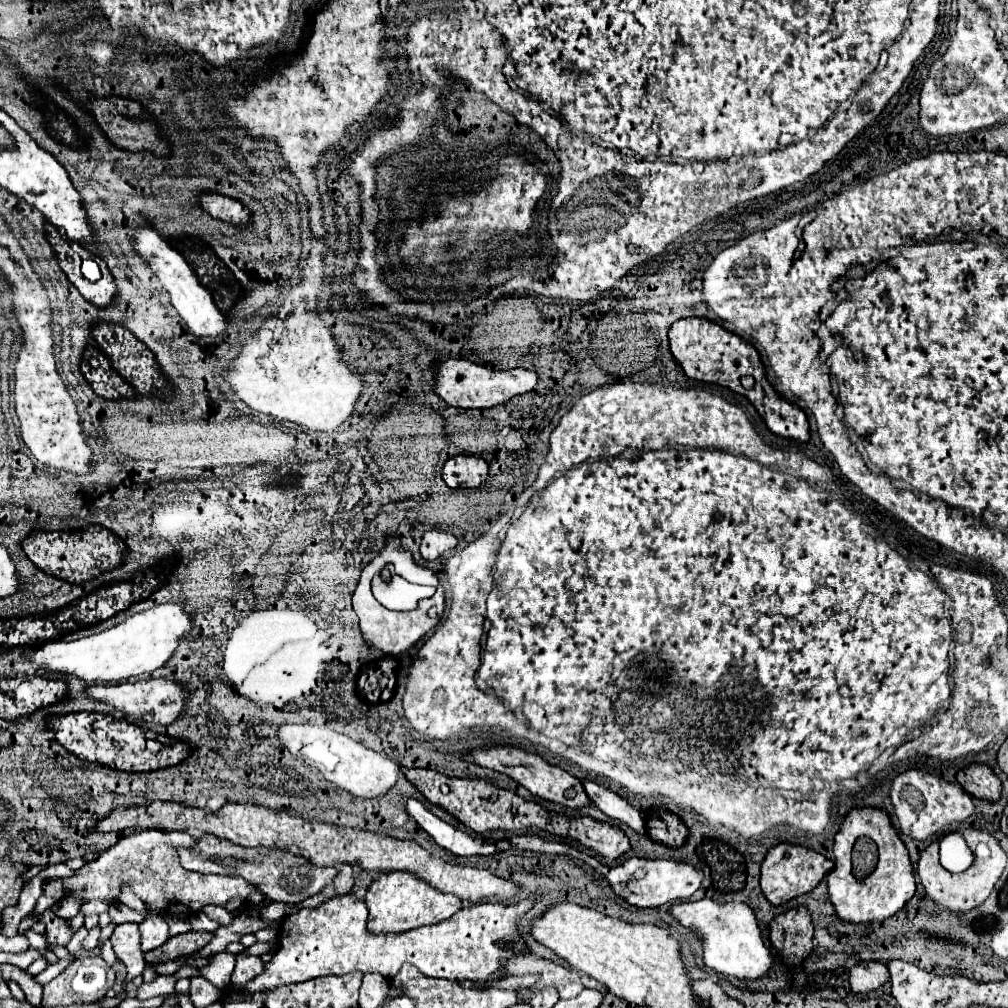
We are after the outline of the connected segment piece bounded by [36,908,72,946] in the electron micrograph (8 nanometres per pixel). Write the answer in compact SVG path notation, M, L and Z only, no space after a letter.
M52 908L38 914L36 920L46 924L46 940L50 946L66 946L70 942L70 938L72 938L70 924L64 922L62 918L58 918Z

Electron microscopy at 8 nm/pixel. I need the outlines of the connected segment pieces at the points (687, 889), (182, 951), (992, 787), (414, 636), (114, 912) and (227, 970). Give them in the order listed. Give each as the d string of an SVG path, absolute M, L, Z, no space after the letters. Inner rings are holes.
M630 858L620 866L608 870L608 882L614 894L638 908L654 908L672 900L686 900L700 888L700 880L702 880L702 872L698 872L690 864L680 864L674 860Z
M186 932L186 934L172 936L170 942L166 942L166 946L146 952L144 962L148 968L156 968L162 962L176 960L180 956L188 956L188 954L200 950L202 946L206 946L210 942L210 938L212 938L210 932Z
M972 764L966 766L964 770L958 772L958 784L970 792L974 798L986 800L986 802L996 802L1002 792L1002 782L1000 778L992 772L990 766L986 764Z
M390 540L388 546L382 550L382 554L378 554L364 570L362 570L362 576L360 576L360 582L354 590L354 596L352 596L352 606L354 606L354 612L358 614L360 618L360 630L362 630L362 638L372 644L374 648L382 650L384 654L390 654L390 656L396 656L404 650L408 650L410 646L414 646L428 630L432 630L438 620L440 620L440 614L428 614L428 610L424 612L390 612L388 608L384 608L372 594L372 582L378 574L382 574L386 570L386 564L388 562L394 562L394 556L398 552L398 542ZM424 626L424 628L422 628Z
M112 904L110 906L110 910L108 910L108 914L110 914L110 918L112 918L112 922L114 924L124 924L124 922L140 922L144 916L140 916L138 912L134 912L134 910L130 910L128 906L124 906L124 904Z
M220 952L220 954L214 954L210 956L210 962L202 968L198 968L200 976L204 976L206 980L210 980L216 988L226 988L228 982L230 982L230 976L232 976L232 970L234 970L234 954L228 954L228 952Z

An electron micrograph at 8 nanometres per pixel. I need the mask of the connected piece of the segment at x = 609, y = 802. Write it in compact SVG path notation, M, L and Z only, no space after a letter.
M584 782L584 790L590 796L590 800L606 816L618 820L620 824L630 826L636 834L646 836L646 820L644 820L644 816L636 808L632 808L624 798L620 798L612 790L608 790L608 788L600 786L600 784L594 784L594 782Z

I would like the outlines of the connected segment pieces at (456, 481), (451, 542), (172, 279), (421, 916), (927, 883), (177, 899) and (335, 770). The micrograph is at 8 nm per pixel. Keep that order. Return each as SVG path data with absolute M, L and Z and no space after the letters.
M452 456L442 470L442 478L450 488L476 488L488 478L488 462L482 456Z
M430 530L424 534L422 544L420 544L420 554L426 564L432 564L436 558L446 554L456 546L456 538L450 532L442 530Z
M138 228L134 238L132 238L132 248L134 252L138 252L152 268L152 272L160 278L162 286L168 290L174 308L178 310L180 318L188 324L190 332L198 338L210 338L210 340L218 340L224 336L226 328L228 328L228 320L226 316L218 310L218 306L214 304L214 298L210 294L210 290L206 290L198 276L194 274L194 270L188 266L188 262L182 258L180 252L176 252L174 248L170 248L156 230L150 228Z
M388 872L374 880L366 894L368 928L374 934L400 934L420 926L438 924L460 910L462 900L452 894L442 894L430 884L418 880L408 872Z
M974 828L964 830L964 838L970 846L970 850L974 852L974 862L968 870L964 872L948 872L942 864L940 864L940 856L938 856L938 840L934 840L920 856L918 860L918 876L920 876L920 884L924 886L926 894L942 908L950 910L950 912L970 912L974 908L978 908L980 904L986 902L986 898L990 896L994 884L998 882L1000 874L1006 868L1006 854L1000 848L1000 844L996 842L996 838L988 832L980 832Z
M158 828L144 830L140 834L126 836L118 840L114 846L104 850L96 860L84 864L72 876L62 878L64 898L74 898L78 902L102 900L102 902L118 902L122 886L130 886L132 892L146 904L148 910L156 910L160 914L182 914L190 916L200 912L208 904L228 906L232 898L242 898L248 904L248 896L258 892L258 886L246 882L244 878L218 876L218 874L198 874L182 868L178 850L194 846L196 838L188 832L166 832Z
M282 724L276 730L276 738L284 750L302 756L304 760L310 762L310 766L318 768L328 782L336 784L338 788L358 798L376 798L386 794L396 784L396 776L400 772L398 764L392 762L390 758L380 756L378 752L354 742L352 738L328 728L304 726L304 724Z

